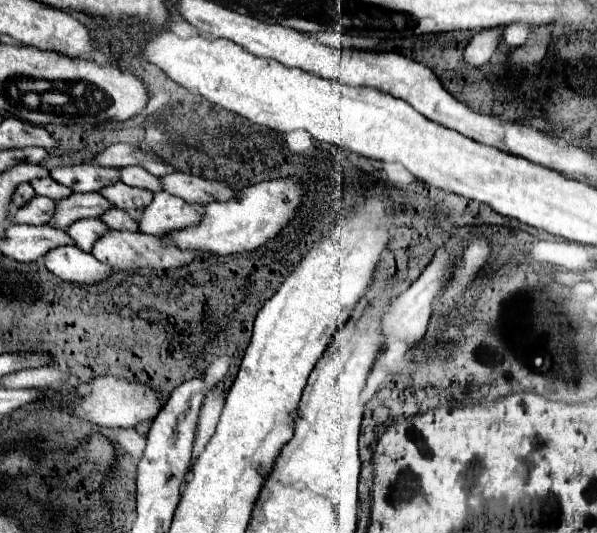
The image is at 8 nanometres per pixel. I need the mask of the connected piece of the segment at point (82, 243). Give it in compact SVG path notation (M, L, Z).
M88 218L88 220L80 220L80 222L74 222L70 228L68 228L68 234L72 236L72 240L76 242L76 246L84 252L90 252L94 242L98 238L104 236L104 232L108 232L110 228L104 226L102 220L98 218Z

